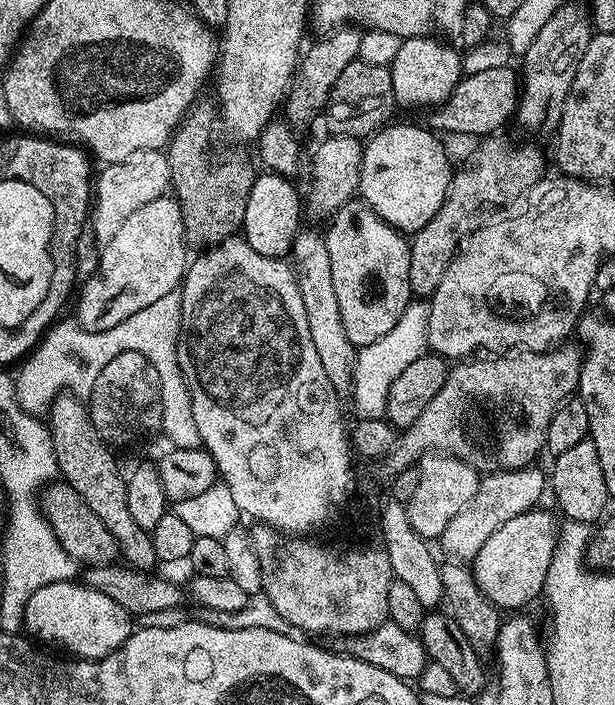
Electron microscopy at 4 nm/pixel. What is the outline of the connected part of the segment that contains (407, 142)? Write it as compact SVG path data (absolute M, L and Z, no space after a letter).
M396 123L367 137L358 192L391 228L401 234L414 234L438 214L452 181L454 164L448 161L448 152L440 141L443 139L435 131Z

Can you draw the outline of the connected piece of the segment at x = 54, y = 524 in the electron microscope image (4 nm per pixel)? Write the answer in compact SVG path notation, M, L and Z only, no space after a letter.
M53 482L39 493L38 503L40 511L54 530L54 538L62 542L62 550L77 565L93 568L103 564L115 564L121 559L118 542L114 542L114 534L106 530L106 526L98 519L98 514L86 506L82 494L74 490L72 484Z

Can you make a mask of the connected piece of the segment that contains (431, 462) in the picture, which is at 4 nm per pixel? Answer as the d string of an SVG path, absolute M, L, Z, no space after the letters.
M429 452L419 460L418 467L418 487L414 490L414 498L410 498L406 505L408 521L422 539L432 542L442 534L442 530L446 530L446 526L450 526L450 518L454 518L454 514L474 498L482 476L466 462L439 452Z

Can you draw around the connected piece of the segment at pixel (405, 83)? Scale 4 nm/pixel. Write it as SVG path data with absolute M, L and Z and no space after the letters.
M431 35L410 36L402 39L402 46L398 49L398 55L395 56L394 62L390 66L392 81L394 82L394 98L401 109L425 108L425 110L431 110L436 105L446 102L446 98L450 98L454 86L458 86L458 82L462 79L460 56L448 45L451 43L445 42L440 38L435 38L436 40L432 39Z

